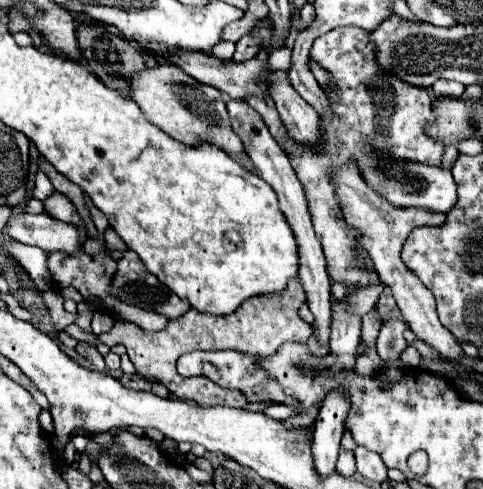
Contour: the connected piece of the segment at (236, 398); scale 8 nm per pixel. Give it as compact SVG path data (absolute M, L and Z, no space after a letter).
M291 280L287 290L273 296L253 296L253 300L247 300L237 308L237 312L229 316L213 316L213 314L201 314L195 308L191 308L185 316L177 320L169 320L163 330L157 332L145 332L143 328L137 328L133 322L117 322L111 332L99 334L97 342L114 345L123 344L127 348L127 356L133 362L135 370L139 374L149 374L155 380L163 382L171 394L175 394L181 400L197 402L199 406L231 406L231 408L247 408L249 400L243 396L243 392L221 388L205 376L186 377L177 374L177 358L183 352L193 350L237 350L241 354L253 356L253 358L269 358L277 354L277 350L285 342L301 342L307 344L312 335L310 324L301 320L298 315L299 306L305 302L305 292L301 288L299 280Z

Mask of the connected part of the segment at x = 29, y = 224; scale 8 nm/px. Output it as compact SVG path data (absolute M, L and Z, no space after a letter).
M19 214L15 218L9 218L7 226L9 236L13 240L37 246L45 252L61 250L73 254L81 248L79 228L57 218L51 218L49 214Z

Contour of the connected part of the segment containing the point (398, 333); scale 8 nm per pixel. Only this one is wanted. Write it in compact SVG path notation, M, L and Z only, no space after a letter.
M387 318L381 326L379 338L377 338L377 354L383 362L391 362L397 360L399 354L405 350L405 338L403 338L403 330L407 328L407 324L399 318Z

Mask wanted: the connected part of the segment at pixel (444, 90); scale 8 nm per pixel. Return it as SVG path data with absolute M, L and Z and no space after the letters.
M437 80L433 84L433 92L435 92L435 96L463 96L465 86L457 84L453 80Z

